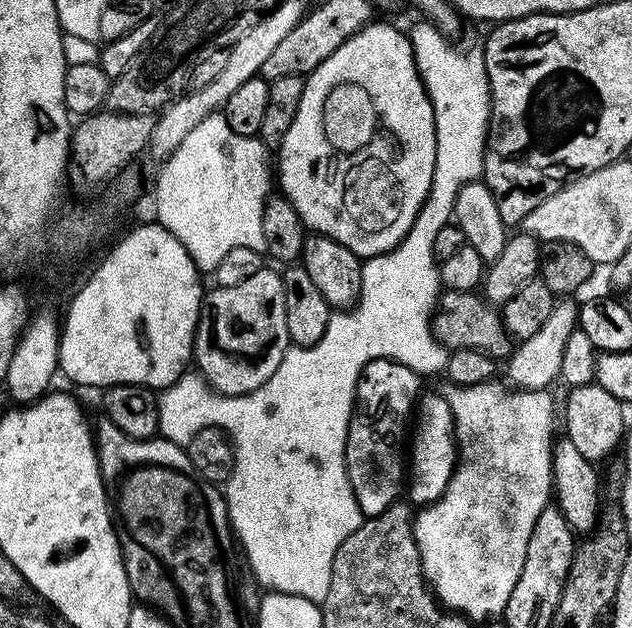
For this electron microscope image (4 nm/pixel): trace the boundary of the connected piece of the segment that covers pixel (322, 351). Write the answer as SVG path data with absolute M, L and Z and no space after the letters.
M422 20L422 23L419 24L418 27L415 28L414 31L409 31L408 34L410 40L410 46L414 49L414 63L416 64L416 68L418 69L418 75L422 78L422 86L428 92L428 96L430 97L430 103L432 104L432 108L434 109L434 119L436 120L436 168L434 169L434 175L432 176L432 188L430 189L430 194L424 200L424 204L420 208L420 212L416 216L416 220L412 224L412 228L408 232L408 236L406 239L403 240L401 244L399 244L395 250L390 250L387 254L377 254L374 258L367 258L362 263L362 290L358 293L358 300L354 303L353 307L348 310L343 310L341 312L334 312L332 313L332 308L328 304L328 300L324 300L324 296L320 296L320 288L316 288L316 283L308 277L308 272L306 271L303 266L300 264L290 264L285 267L281 271L282 275L282 282L286 286L286 291L284 292L284 304L286 305L286 319L288 320L288 336L290 337L291 345L289 348L286 349L284 352L284 356L280 360L280 364L276 368L276 372L272 372L272 376L268 380L264 380L264 384L260 384L260 388L256 388L250 394L220 394L216 390L210 389L208 383L206 383L205 378L202 377L201 374L197 372L187 372L182 375L181 378L177 378L173 382L172 385L165 387L158 394L158 434L161 437L165 438L167 442L176 442L179 444L185 444L192 440L192 436L196 436L196 432L200 432L200 428L204 428L205 426L215 426L216 428L220 428L226 433L227 438L230 439L230 443L234 445L234 471L230 473L230 478L224 484L224 497L226 500L226 513L230 515L230 529L232 531L233 537L236 539L237 545L238 542L242 545L242 550L246 553L246 558L250 561L250 570L252 573L258 577L258 582L265 588L267 591L270 592L277 592L279 594L295 594L296 596L304 596L308 600L312 600L313 602L321 603L325 598L328 596L328 584L330 583L330 577L332 576L332 560L336 556L336 548L340 548L340 544L344 544L344 540L348 540L348 536L352 536L352 532L356 532L356 528L360 528L360 524L364 521L364 515L360 512L360 508L356 504L356 496L352 492L352 484L348 480L348 472L346 471L346 437L348 436L348 424L350 423L350 417L352 416L352 412L354 411L354 393L356 392L356 384L358 383L358 378L362 375L362 369L366 367L372 360L376 360L377 358L391 358L393 362L399 362L400 364L404 364L405 366L413 366L416 373L419 376L427 376L426 374L439 374L441 375L443 371L446 369L446 359L448 357L448 351L445 346L442 345L441 342L438 341L437 338L434 337L434 332L432 329L432 315L434 312L434 307L437 303L438 296L440 293L440 270L439 267L436 265L436 259L434 253L432 252L432 240L436 240L436 232L440 232L440 228L444 228L445 226L451 225L453 216L454 216L454 205L456 204L456 196L460 192L460 188L464 188L464 184L468 184L469 182L476 182L482 178L482 161L484 160L484 156L486 155L486 135L488 133L488 123L490 121L490 86L486 83L486 61L482 58L482 50L476 48L476 50L461 50L458 46L453 46L451 39L447 37L447 35L443 34L441 30L438 29L437 26L434 25L433 22L429 20Z

